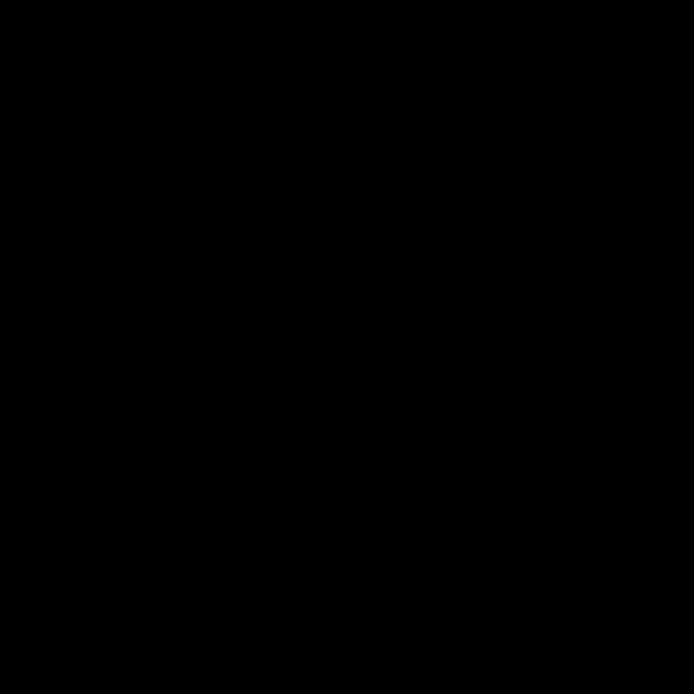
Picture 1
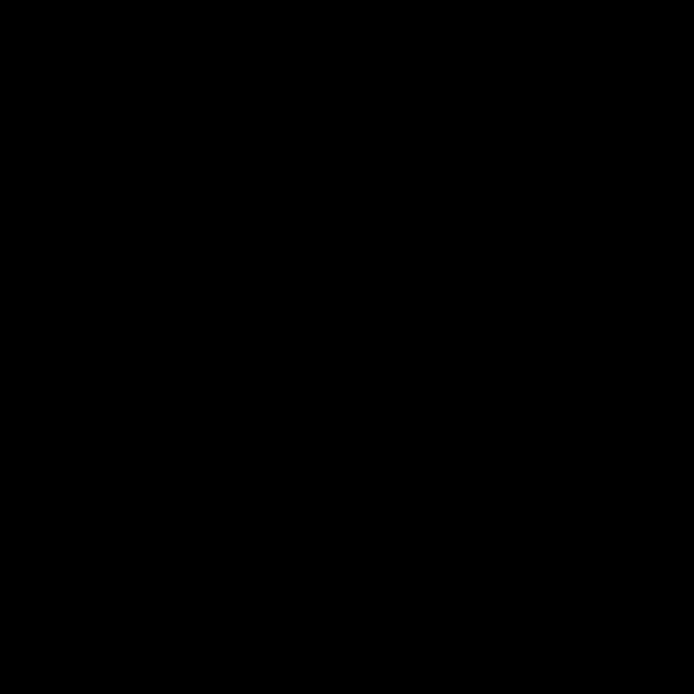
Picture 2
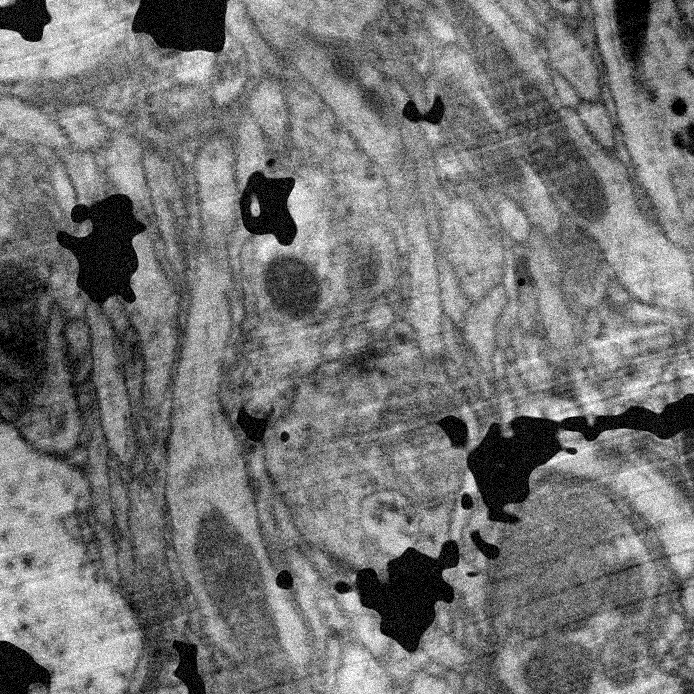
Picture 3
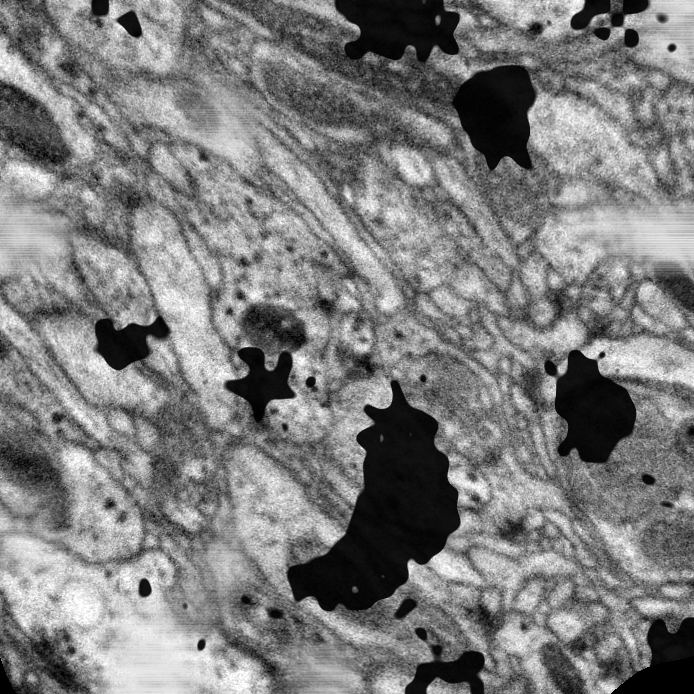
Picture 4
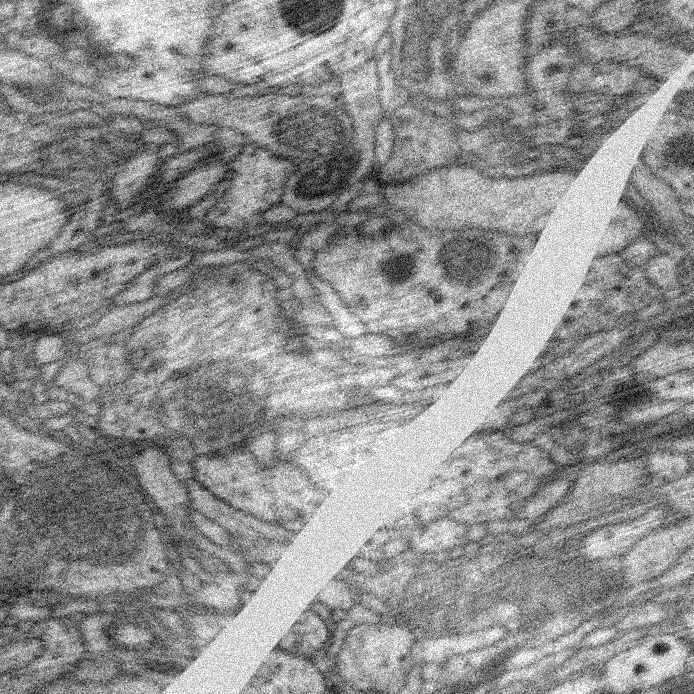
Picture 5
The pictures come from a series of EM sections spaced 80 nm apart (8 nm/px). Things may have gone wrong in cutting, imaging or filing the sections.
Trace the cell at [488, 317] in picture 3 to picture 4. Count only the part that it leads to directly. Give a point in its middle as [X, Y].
[458, 308]

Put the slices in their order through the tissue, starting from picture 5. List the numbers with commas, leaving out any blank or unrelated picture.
5, 4, 3

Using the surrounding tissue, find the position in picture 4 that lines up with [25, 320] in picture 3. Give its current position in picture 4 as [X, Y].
[49, 479]

